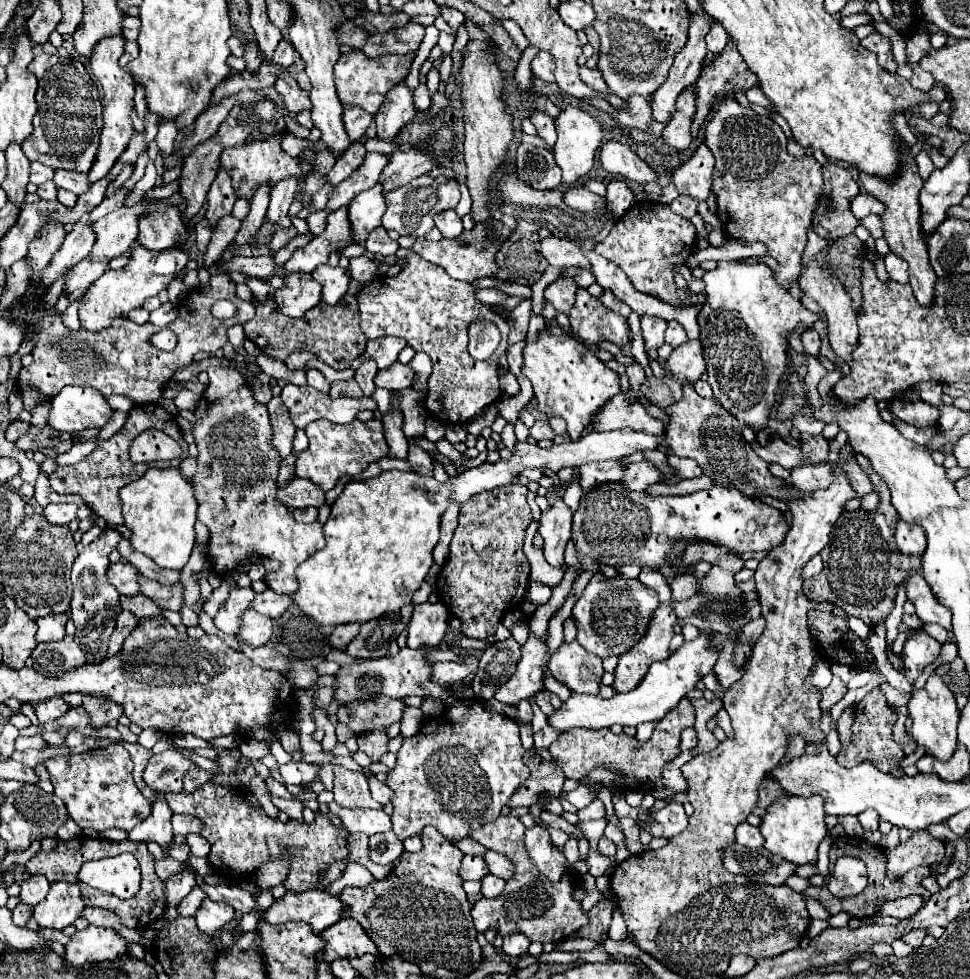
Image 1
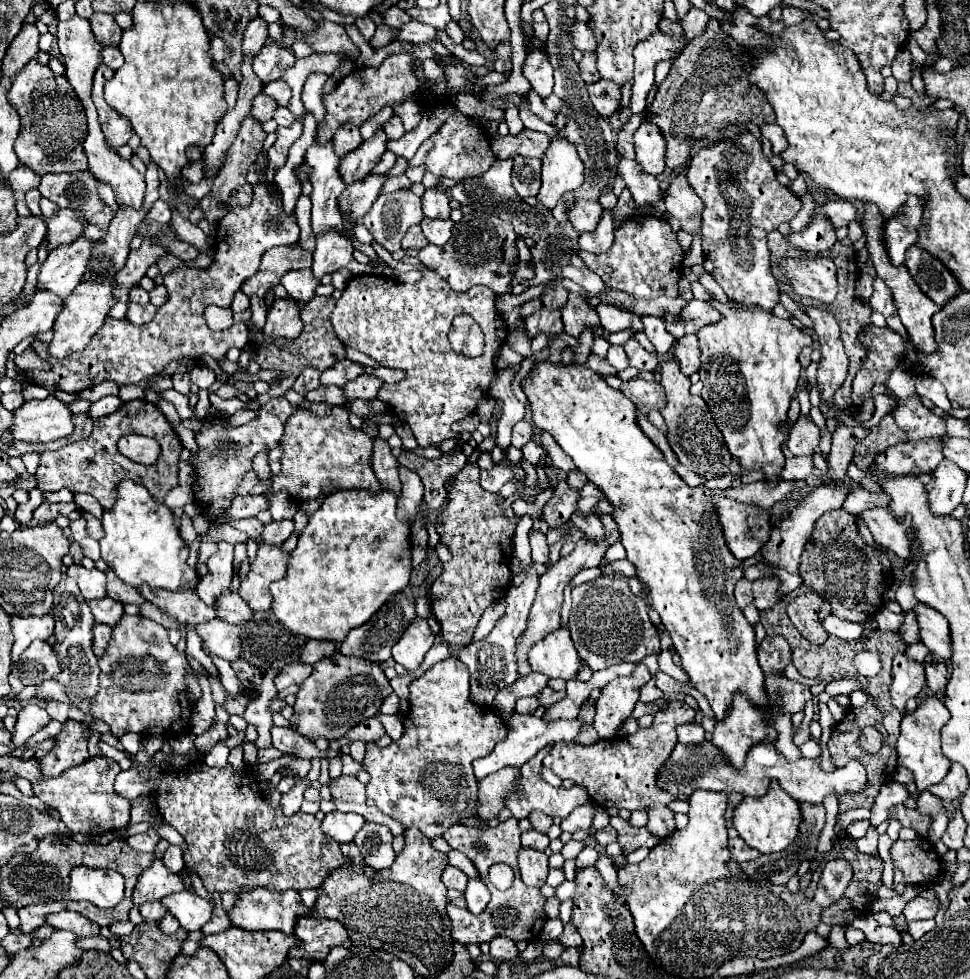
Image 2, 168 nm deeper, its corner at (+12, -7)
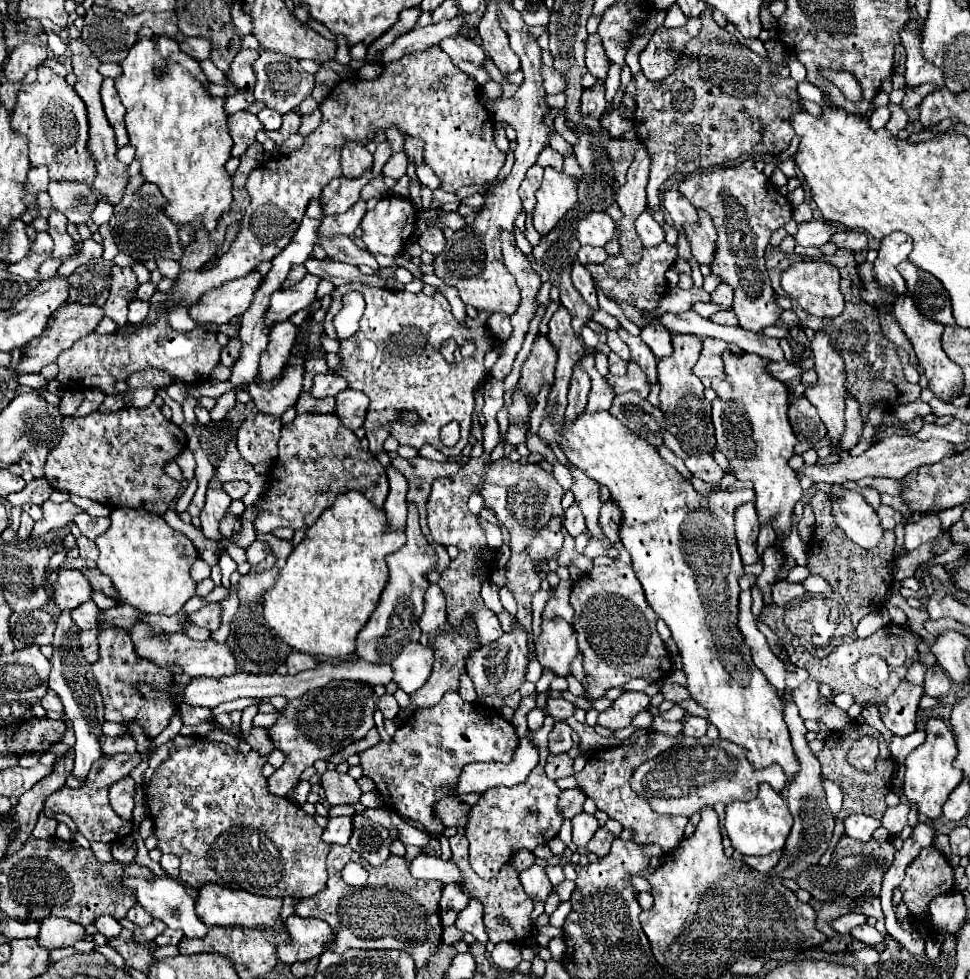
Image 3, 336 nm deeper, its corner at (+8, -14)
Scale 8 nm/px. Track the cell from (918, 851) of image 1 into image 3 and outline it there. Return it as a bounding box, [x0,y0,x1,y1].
[898,845,954,931]

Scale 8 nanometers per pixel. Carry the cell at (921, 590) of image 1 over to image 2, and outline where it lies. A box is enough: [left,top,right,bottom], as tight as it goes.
[912,602,950,660]

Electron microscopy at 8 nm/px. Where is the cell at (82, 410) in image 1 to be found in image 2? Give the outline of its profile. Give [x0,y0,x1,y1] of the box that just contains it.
[12,396,74,444]

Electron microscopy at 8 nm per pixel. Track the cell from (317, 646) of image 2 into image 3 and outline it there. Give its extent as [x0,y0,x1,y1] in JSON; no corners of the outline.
[286,651,316,675]

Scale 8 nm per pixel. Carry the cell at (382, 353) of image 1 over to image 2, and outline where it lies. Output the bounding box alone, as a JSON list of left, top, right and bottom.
[320,358,364,388]

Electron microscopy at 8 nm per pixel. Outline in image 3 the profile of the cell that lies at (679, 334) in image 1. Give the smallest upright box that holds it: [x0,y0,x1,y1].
[640,323,672,359]

